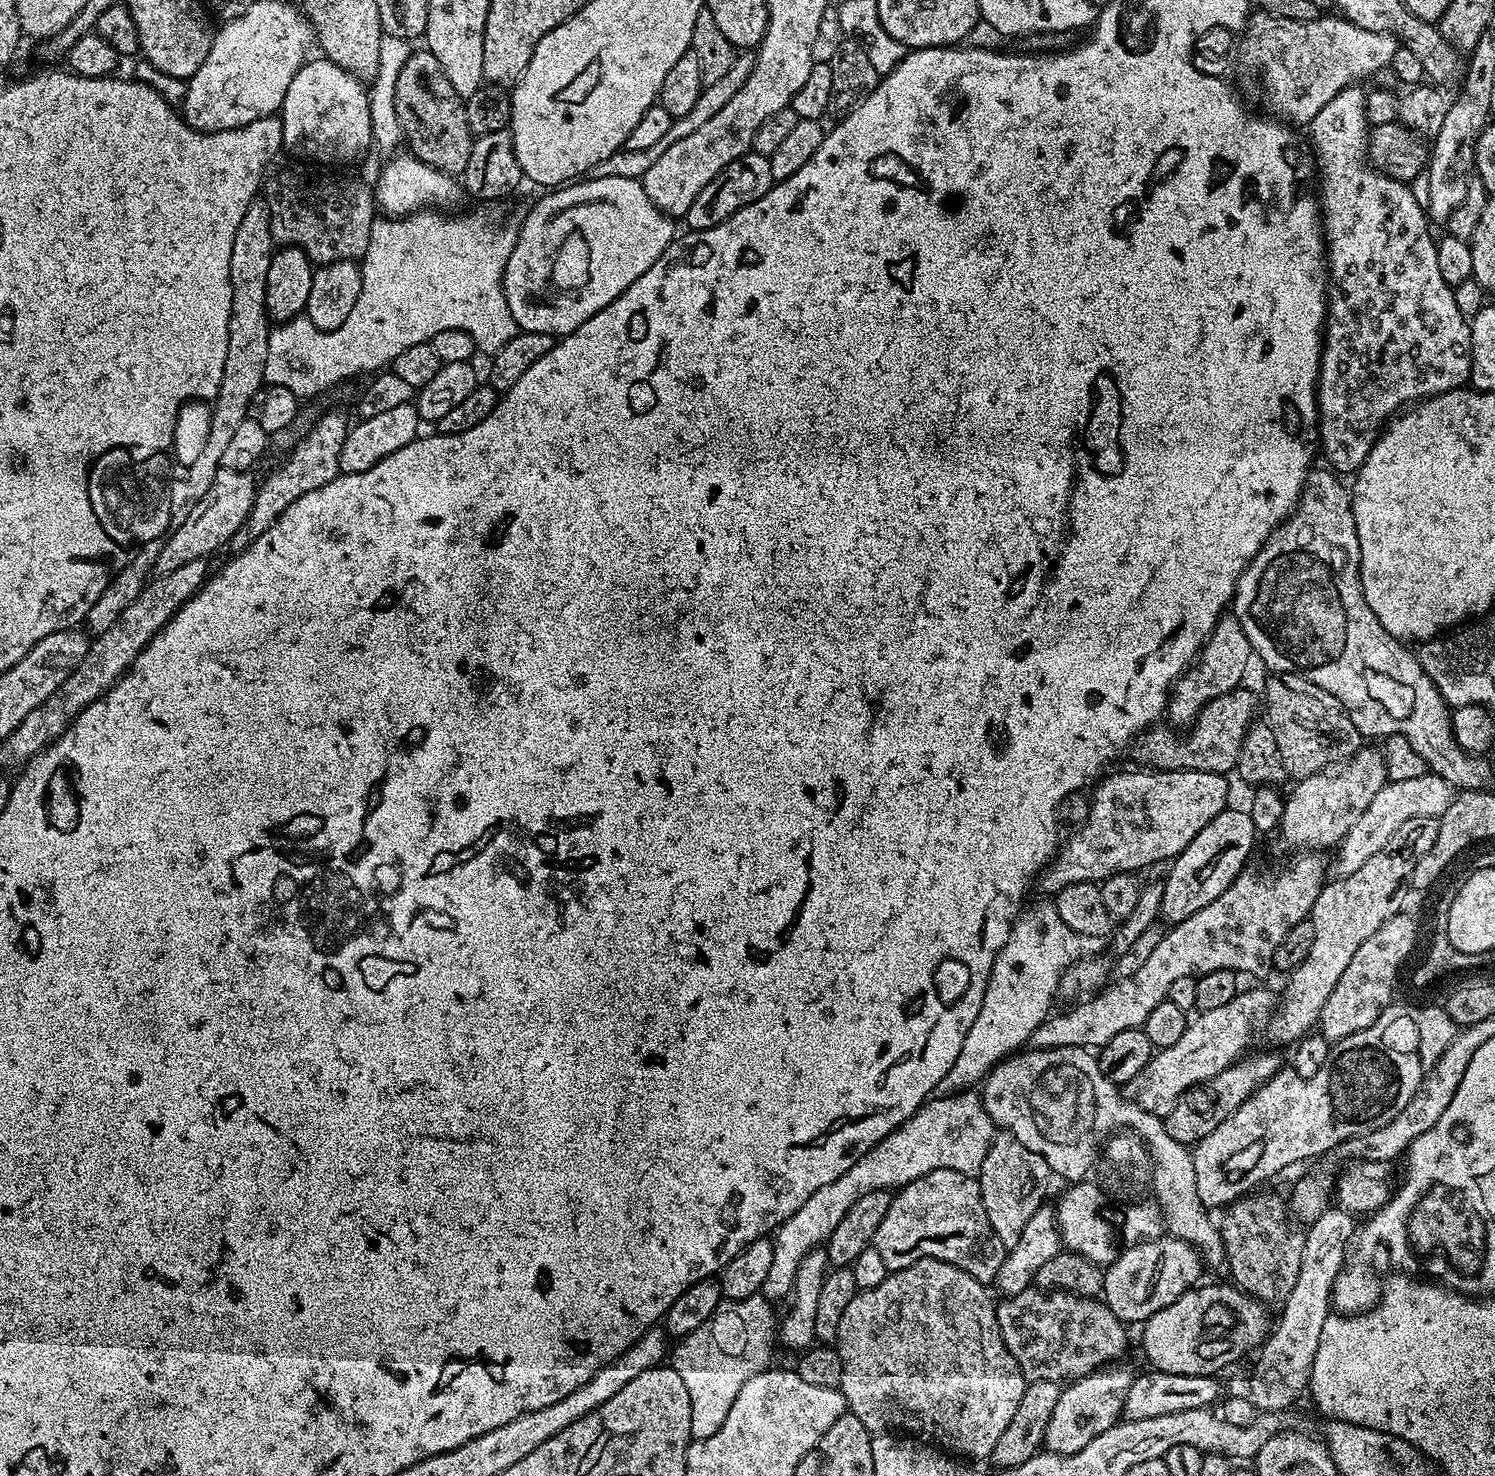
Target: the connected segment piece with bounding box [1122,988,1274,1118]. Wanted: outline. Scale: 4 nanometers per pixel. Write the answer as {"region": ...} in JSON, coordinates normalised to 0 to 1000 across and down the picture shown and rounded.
{"region":[[[837,669],[835,672],[827,671],[820,682],[802,686],[795,693],[793,701],[785,706],[785,709],[775,711],[756,733],[751,735],[751,739],[764,752],[775,757],[780,757],[788,747],[788,744],[799,734],[807,734],[817,725],[827,720],[833,715],[835,707],[840,699],[840,696],[847,694],[852,688],[852,678],[845,669]]]}

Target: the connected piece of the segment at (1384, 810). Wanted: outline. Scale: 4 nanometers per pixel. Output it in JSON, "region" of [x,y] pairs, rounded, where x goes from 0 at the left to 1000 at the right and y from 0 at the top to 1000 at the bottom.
{"region":[[[953,524],[951,527],[942,527],[938,530],[929,528],[922,535],[922,539],[916,543],[916,546],[914,546],[913,550],[903,560],[903,562],[895,572],[896,578],[892,583],[892,591],[894,594],[902,593],[906,592],[906,589],[909,589],[911,584],[930,570],[935,562],[935,560],[938,560],[940,557],[943,557],[943,554],[963,554],[970,546],[973,535],[971,531],[968,531],[965,527],[957,524]]]}

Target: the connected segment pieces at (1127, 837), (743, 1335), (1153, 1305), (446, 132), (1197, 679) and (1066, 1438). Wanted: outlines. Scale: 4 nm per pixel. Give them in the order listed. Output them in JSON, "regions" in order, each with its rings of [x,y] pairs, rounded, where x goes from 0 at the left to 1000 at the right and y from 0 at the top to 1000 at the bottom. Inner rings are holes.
{"regions":[[[[767,522],[768,523],[746,523],[739,525],[730,535],[730,545],[728,547],[728,554],[725,559],[710,571],[707,578],[698,586],[695,594],[694,602],[702,606],[710,604],[718,598],[732,599],[742,595],[748,591],[762,591],[762,588],[768,588],[770,585],[783,584],[787,582],[796,570],[815,550],[822,547],[821,525],[815,523],[802,523],[801,522]]],[[[510,877],[496,881],[484,881],[467,901],[457,906],[453,910],[455,911],[449,914],[448,925],[456,931],[456,936],[459,936],[459,942],[462,944],[462,969],[465,975],[472,976],[475,972],[480,972],[483,963],[486,963],[486,958],[488,958],[488,953],[491,953],[491,947],[494,947],[494,942],[496,942],[504,931],[513,930],[517,923],[516,910],[518,911],[520,908],[520,892],[516,890],[516,886],[517,881]]],[[[781,836],[775,839],[765,839],[753,845],[748,852],[738,859],[737,880],[741,884],[741,887],[752,895],[753,898],[758,898],[757,897],[760,896],[762,898],[772,890],[775,890],[775,888],[783,885],[783,882],[785,882],[791,875],[798,872],[802,868],[800,867],[803,864],[803,859],[804,860],[803,849],[797,846],[793,841],[787,840],[787,838]]],[[[274,35],[272,45],[269,45],[266,50],[264,75],[266,75],[266,83],[269,85],[272,102],[285,110],[285,112],[292,114],[303,121],[310,117],[312,110],[314,110],[317,93],[314,85],[312,85],[310,68],[304,64],[304,58],[298,56],[296,45],[289,35]]],[[[825,416],[817,417],[809,432],[805,436],[805,440],[800,445],[799,450],[785,463],[780,480],[781,490],[787,495],[797,492],[800,488],[800,484],[809,476],[812,476],[812,473],[817,473],[817,470],[823,470],[833,463],[832,457],[835,455],[837,447],[839,447],[839,442],[836,432],[833,432],[833,427],[831,427],[829,419]]],[[[739,925],[735,930],[730,930],[722,935],[718,935],[710,942],[705,958],[700,966],[698,980],[702,984],[712,986],[721,985],[726,977],[734,972],[742,969],[751,960],[753,944],[759,934],[759,930],[749,925]]]]}

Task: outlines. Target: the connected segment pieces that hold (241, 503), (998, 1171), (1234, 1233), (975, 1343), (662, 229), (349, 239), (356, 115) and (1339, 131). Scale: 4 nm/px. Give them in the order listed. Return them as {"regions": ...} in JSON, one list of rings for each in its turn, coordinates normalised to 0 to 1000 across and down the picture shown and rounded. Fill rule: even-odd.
{"regions":[[[[146,316],[140,332],[125,349],[124,354],[117,356],[112,365],[106,369],[104,387],[108,388],[119,386],[119,383],[124,383],[124,381],[136,380],[136,377],[146,373],[146,371],[149,372],[153,366],[163,356],[170,343],[173,333],[173,325],[170,323],[169,320],[157,320]]],[[[667,766],[656,791],[654,799],[657,817],[660,817],[660,825],[662,825],[662,831],[665,831],[665,836],[668,836],[672,846],[677,846],[678,841],[681,841],[686,828],[689,828],[689,825],[692,825],[693,820],[699,815],[701,797],[702,792],[697,782],[692,782],[692,779],[684,776],[684,774],[681,774],[677,767]]],[[[848,806],[838,807],[821,816],[821,825],[815,830],[816,838],[819,842],[820,860],[824,863],[823,869],[846,885],[858,885],[866,875],[866,869],[868,869],[872,835],[864,833],[865,827],[860,811],[858,813],[845,807]]],[[[620,851],[617,852],[614,855],[611,855],[609,858],[606,858],[603,860],[600,862],[595,862],[594,865],[593,865],[590,869],[587,869],[587,871],[584,873],[579,873],[575,875],[573,875],[573,877],[571,879],[569,879],[569,885],[566,885],[566,888],[563,890],[563,896],[561,896],[561,904],[558,909],[558,913],[560,916],[561,916],[562,919],[563,920],[563,936],[562,937],[561,942],[565,946],[565,950],[567,954],[567,956],[574,961],[574,963],[577,963],[577,966],[579,966],[579,969],[584,972],[594,972],[597,969],[601,968],[599,967],[603,965],[604,970],[607,972],[615,972],[619,976],[623,977],[624,979],[628,980],[629,982],[633,982],[635,984],[639,985],[642,988],[647,988],[645,986],[651,986],[652,988],[656,989],[658,988],[663,987],[665,980],[668,978],[668,974],[672,971],[673,967],[676,966],[676,961],[678,960],[678,957],[681,954],[685,941],[686,940],[686,936],[684,928],[681,925],[681,923],[678,920],[678,917],[676,917],[676,915],[673,912],[673,909],[670,907],[669,903],[669,899],[668,898],[668,893],[666,892],[666,883],[665,881],[663,881],[661,879],[662,873],[659,871],[656,870],[656,868],[653,867],[649,863],[646,863],[641,858],[638,858],[635,855],[630,855],[629,854],[625,854]]],[[[389,121],[367,129],[372,130],[365,131],[354,142],[351,152],[349,149],[349,157],[341,172],[341,178],[338,178],[337,199],[338,205],[341,207],[341,213],[344,213],[344,218],[347,224],[359,225],[370,229],[377,229],[381,228],[384,224],[387,224],[387,221],[389,221],[389,218],[397,215],[397,213],[400,213],[400,210],[408,207],[408,205],[411,205],[411,202],[413,202],[421,194],[424,194],[424,191],[427,191],[427,188],[429,188],[429,186],[432,186],[432,183],[435,183],[435,180],[437,180],[437,178],[440,178],[440,175],[443,175],[443,172],[448,167],[453,157],[452,153],[449,152],[452,152],[450,147],[440,142],[440,140],[437,140],[437,137],[435,137],[435,131],[432,131],[430,124],[424,121]]],[[[219,116],[187,117],[175,127],[175,136],[179,138],[181,156],[187,167],[201,168],[209,175],[209,180],[223,179],[227,176],[240,177],[247,167],[247,156],[253,148],[253,139],[248,124],[235,119],[219,119]]],[[[209,39],[203,43],[199,47],[199,50],[197,50],[197,53],[191,61],[191,66],[189,69],[186,78],[189,83],[190,100],[195,102],[201,108],[209,108],[211,110],[209,112],[233,111],[235,108],[245,105],[246,100],[249,100],[246,60],[244,55],[229,47],[229,45],[220,41]]],[[[910,58],[899,60],[893,65],[882,77],[879,77],[878,83],[874,85],[874,89],[878,91],[878,103],[880,105],[880,111],[883,113],[883,146],[886,156],[886,165],[887,166],[887,181],[890,194],[896,198],[889,197],[888,213],[886,215],[886,224],[884,226],[884,235],[883,237],[883,253],[880,255],[880,278],[882,280],[882,304],[886,306],[886,309],[889,312],[890,319],[894,321],[906,321],[914,313],[916,305],[919,302],[920,296],[924,288],[932,284],[940,275],[946,274],[948,272],[955,271],[956,268],[961,268],[973,263],[980,262],[985,254],[985,220],[983,215],[975,210],[975,205],[973,205],[973,194],[969,192],[962,183],[962,172],[961,171],[961,163],[958,160],[957,150],[953,139],[944,130],[942,125],[938,122],[933,122],[927,118],[920,116],[915,110],[915,91],[916,85],[914,80],[912,66],[913,60]]]]}

